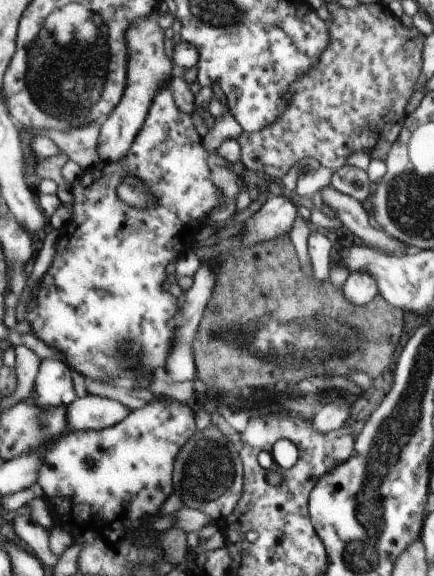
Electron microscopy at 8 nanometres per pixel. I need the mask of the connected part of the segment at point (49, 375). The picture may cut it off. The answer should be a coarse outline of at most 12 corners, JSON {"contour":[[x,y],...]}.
{"contour":[[42,360],[32,397],[43,407],[78,398],[71,366]]}

